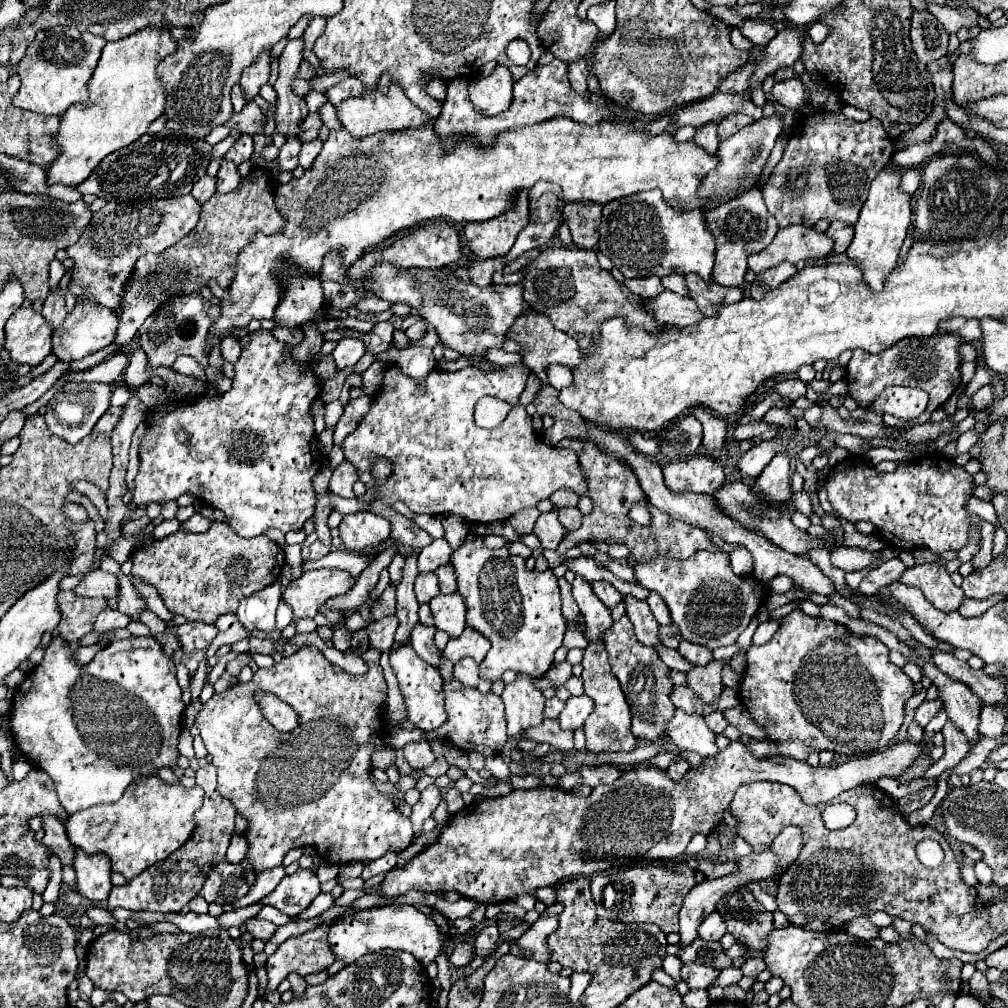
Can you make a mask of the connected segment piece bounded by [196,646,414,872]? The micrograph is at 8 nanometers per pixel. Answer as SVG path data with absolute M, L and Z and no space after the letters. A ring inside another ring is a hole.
M302 646L294 656L288 656L284 658L282 662L274 664L272 668L260 668L252 682L248 684L234 684L230 686L228 690L220 692L220 694L214 694L202 708L202 712L198 714L196 718L196 728L200 730L200 736L208 748L208 754L212 756L212 764L218 768L218 790L224 798L230 798L232 804L236 806L236 812L240 812L248 822L250 822L250 828L246 830L246 838L248 838L248 860L252 862L254 870L256 872L262 872L262 870L270 870L270 868L276 868L282 864L282 858L286 856L288 850L292 848L304 848L304 846L314 846L318 850L320 856L326 856L328 854L328 862L332 864L346 864L346 862L362 862L362 860L376 860L380 856L384 856L388 850L390 852L402 852L410 846L412 842L412 822L408 818L404 818L394 802L392 802L392 796L390 794L380 794L374 786L374 782L370 780L370 770L372 770L372 752L376 750L376 746L372 744L370 736L376 734L380 728L382 728L382 720L384 720L384 710L386 710L386 680L384 680L384 674L382 674L382 668L378 662L370 662L368 664L368 672L362 674L362 676L352 676L348 672L334 672L332 670L332 664L324 658L324 654L316 648L316 646ZM258 692L270 692L274 696L278 696L282 702L290 704L296 712L298 712L298 726L292 730L292 732L280 732L276 730L264 716L262 716L262 710L258 706L258 700L256 700L256 694ZM316 748L324 748L324 752L328 752L328 760L332 760L332 756L340 756L340 768L336 768L336 772L332 772L332 776L328 776L328 780L332 780L332 788L324 788L324 792L320 792L320 796L300 796L300 792L296 792L296 776L300 776L300 772L296 772L296 768L300 768L300 764L304 764L304 760L308 760L308 756L300 756L300 752L316 752Z

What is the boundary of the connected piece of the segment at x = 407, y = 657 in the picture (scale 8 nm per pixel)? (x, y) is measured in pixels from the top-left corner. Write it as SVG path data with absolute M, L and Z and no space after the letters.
M404 644L402 648L394 648L390 654L390 664L400 682L400 692L406 700L408 720L412 720L424 732L432 732L440 728L440 724L444 724L446 720L446 708L444 708L444 690L442 690L444 680L440 678L438 670L426 664L424 660L420 660L410 644Z

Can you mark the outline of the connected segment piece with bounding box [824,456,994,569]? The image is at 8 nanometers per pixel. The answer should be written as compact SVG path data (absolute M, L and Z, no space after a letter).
M926 456L924 460L898 466L892 474L876 472L864 462L844 460L828 474L824 486L830 504L842 518L848 522L872 522L882 538L898 550L914 550L920 546L930 548L934 554L960 550L966 544L968 526L975 524L980 527L980 550L972 564L975 569L983 569L992 560L994 526L984 520L980 523L966 512L966 502L974 492L974 480L962 466L946 462L944 458L938 462L936 456Z

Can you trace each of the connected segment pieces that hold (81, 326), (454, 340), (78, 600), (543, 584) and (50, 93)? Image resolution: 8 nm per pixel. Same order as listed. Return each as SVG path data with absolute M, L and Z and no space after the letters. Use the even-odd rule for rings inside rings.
M76 302L74 310L66 316L64 324L52 334L52 346L54 346L54 354L58 356L58 360L62 362L74 362L80 360L88 354L94 354L106 346L110 346L116 338L116 328L118 328L118 316L114 310L102 308L94 302Z
M376 264L370 286L378 298L390 302L406 302L416 308L418 314L434 326L440 340L462 356L486 358L486 352L490 348L502 348L502 344L508 340L508 332L514 320L530 310L530 306L522 298L522 284L490 284L486 288L480 288L476 284L458 282L446 268L400 270L392 264ZM436 272L442 272L442 278L436 278Z
M60 592L58 608L62 612L62 620L58 624L60 638L66 642L76 642L92 630L94 618L102 612L104 604L98 602L98 598L82 598L74 592Z
M482 538L464 542L452 554L458 576L458 594L466 604L466 624L486 636L492 648L480 664L480 678L496 682L506 670L542 678L552 666L554 652L562 646L564 618L560 612L560 588L551 569L528 572L524 558L508 554L508 548L490 550Z
M76 28L40 30L26 48L26 56L18 64L16 72L22 80L22 86L12 102L22 110L54 116L62 116L76 102L86 102L88 80L92 78L104 44L106 40L102 36L78 32Z

